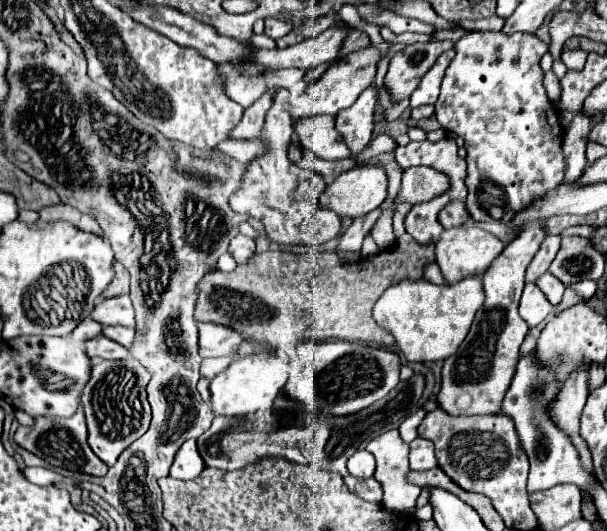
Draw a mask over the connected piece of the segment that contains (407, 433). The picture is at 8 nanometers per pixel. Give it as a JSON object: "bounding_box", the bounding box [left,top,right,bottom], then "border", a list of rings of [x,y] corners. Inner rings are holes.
{"bounding_box":[399,408,427,442],"border":[[[419,408],[415,414],[411,414],[401,426],[399,426],[399,432],[401,432],[401,438],[403,442],[413,442],[418,437],[418,426],[421,424],[421,420],[425,418],[427,410]]]}

